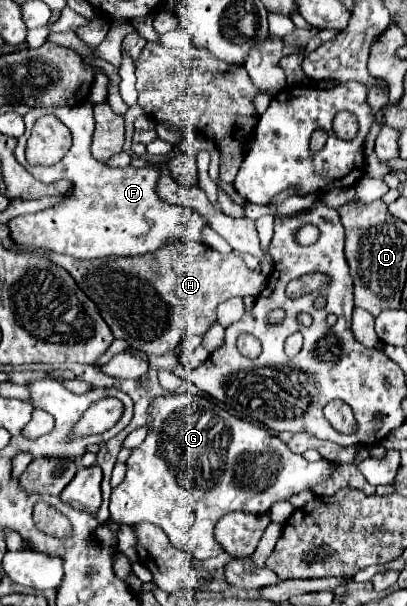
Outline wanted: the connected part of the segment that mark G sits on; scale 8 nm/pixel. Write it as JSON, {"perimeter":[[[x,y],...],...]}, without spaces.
{"perimeter":[[[156,397],[148,409],[148,427],[148,437],[126,461],[128,471],[124,481],[112,489],[110,519],[120,525],[136,525],[142,521],[158,525],[176,549],[182,549],[200,561],[222,553],[222,547],[212,537],[214,525],[222,515],[232,511],[266,513],[272,503],[310,489],[324,481],[328,473],[324,459],[310,463],[302,455],[294,455],[270,431],[242,421],[220,407],[210,407],[202,397]]]}

